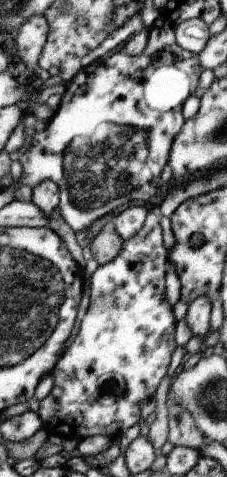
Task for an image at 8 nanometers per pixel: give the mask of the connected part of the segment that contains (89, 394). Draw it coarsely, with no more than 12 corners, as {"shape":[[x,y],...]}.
{"shape":[[158,211],[91,277],[48,435],[119,440],[176,348]]}

